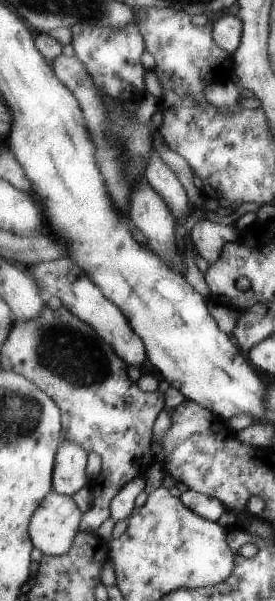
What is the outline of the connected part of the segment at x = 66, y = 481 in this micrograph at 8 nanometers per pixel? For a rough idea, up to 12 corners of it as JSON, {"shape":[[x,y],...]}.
{"shape":[[63,441],[52,487],[74,495],[89,487],[89,453]]}

